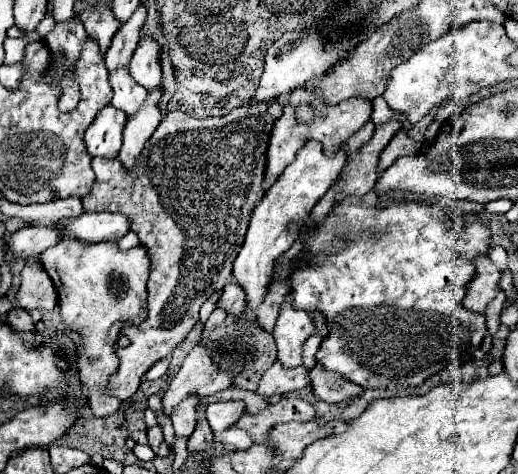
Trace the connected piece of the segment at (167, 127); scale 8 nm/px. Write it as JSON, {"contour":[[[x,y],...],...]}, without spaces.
{"contour":[[[279,97],[273,101],[245,103],[233,109],[229,115],[207,119],[189,117],[183,111],[165,113],[153,137],[147,141],[149,149],[145,145],[145,151],[141,153],[135,171],[125,169],[119,159],[93,159],[95,183],[91,193],[83,197],[83,209],[119,211],[127,217],[133,217],[131,221],[135,225],[135,233],[139,235],[139,241],[151,257],[151,275],[147,281],[149,315],[141,325],[123,329],[123,335],[131,339],[131,345],[125,349],[117,349],[117,357],[121,359],[121,363],[119,369],[109,377],[107,395],[127,401],[139,389],[143,375],[187,337],[187,333],[199,321],[199,307],[209,299],[209,295],[223,289],[231,279],[231,265],[235,261],[235,253],[239,253],[243,245],[247,221],[265,193],[263,177],[267,167],[267,147],[271,129],[275,125],[275,117],[267,111],[269,103],[281,105]]]}

